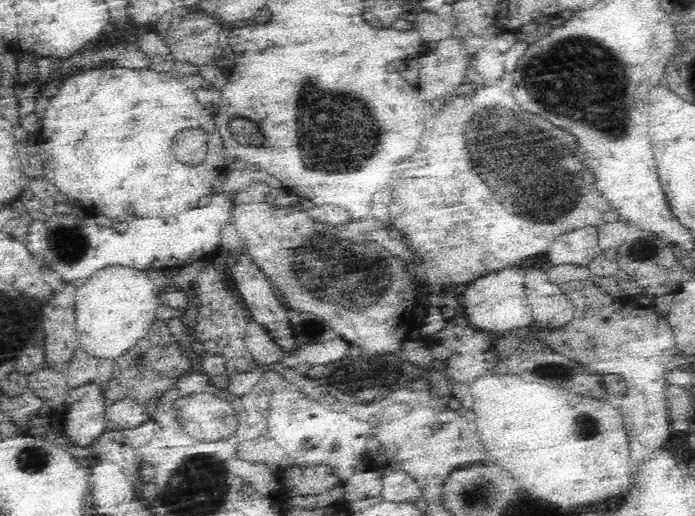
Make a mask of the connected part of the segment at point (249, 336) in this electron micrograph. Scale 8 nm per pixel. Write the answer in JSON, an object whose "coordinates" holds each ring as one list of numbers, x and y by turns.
{"coordinates":[[252,320,245,328,245,343,250,356,260,368,270,367,280,360,283,353,282,347,272,338,268,329]]}

